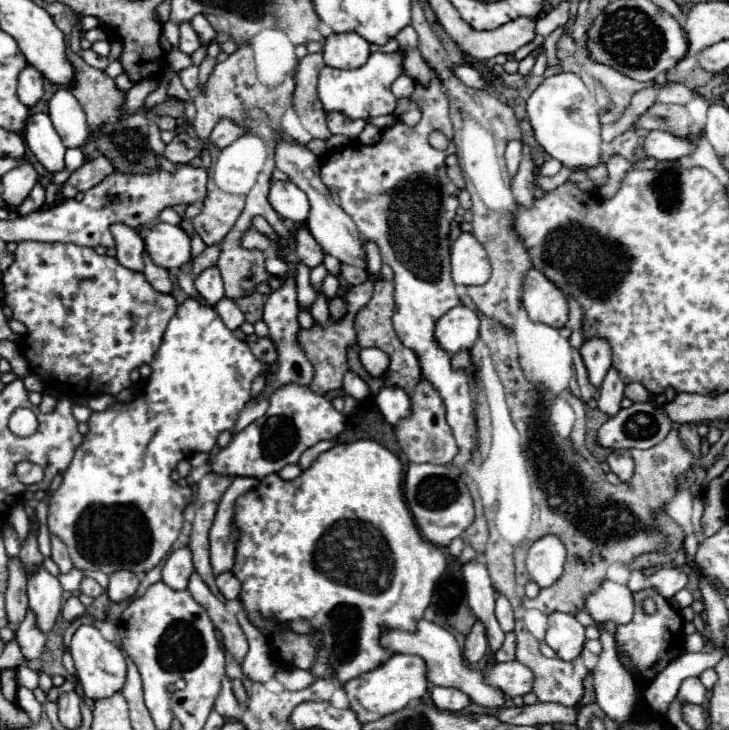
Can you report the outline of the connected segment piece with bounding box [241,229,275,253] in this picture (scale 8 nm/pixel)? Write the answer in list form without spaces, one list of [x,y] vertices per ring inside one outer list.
[[[249,229],[247,233],[245,233],[245,237],[241,239],[241,243],[243,243],[243,247],[247,247],[247,249],[261,249],[261,251],[265,251],[265,253],[273,253],[275,249],[273,249],[273,243],[265,237],[265,235],[261,235],[259,231],[255,231],[255,229]]]

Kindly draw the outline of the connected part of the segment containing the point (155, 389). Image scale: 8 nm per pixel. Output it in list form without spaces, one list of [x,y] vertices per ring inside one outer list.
[[[187,299],[185,303],[181,303],[175,311],[175,315],[171,317],[169,325],[167,325],[167,331],[163,335],[163,343],[161,347],[157,349],[153,361],[151,361],[151,377],[147,381],[147,387],[145,387],[145,393],[135,397],[133,401],[129,403],[113,403],[109,409],[101,411],[101,413],[93,413],[89,417],[89,433],[85,437],[85,441],[81,443],[81,447],[77,449],[73,461],[69,463],[65,475],[63,475],[63,483],[61,487],[53,493],[51,501],[49,501],[49,531],[55,533],[59,539],[65,541],[67,549],[69,549],[69,557],[75,565],[75,569],[87,569],[87,571],[101,571],[105,575],[111,575],[115,571],[121,571],[121,569],[127,569],[127,571],[133,571],[137,575],[141,573],[147,573],[151,571],[171,549],[173,541],[177,539],[179,531],[181,531],[181,525],[183,525],[183,507],[191,503],[191,489],[185,489],[185,487],[179,487],[173,479],[171,479],[171,471],[177,467],[179,461],[183,459],[189,459],[191,455],[195,453],[211,453],[211,449],[215,447],[217,443],[217,437],[221,431],[225,429],[233,429],[235,423],[237,423],[237,417],[241,413],[241,409],[245,407],[245,403],[251,399],[251,383],[253,379],[259,375],[259,373],[267,373],[267,367],[255,359],[255,355],[251,353],[251,349],[247,347],[245,341],[237,339],[227,327],[225,323],[221,321],[221,317],[217,315],[217,311],[209,305],[203,305],[199,303],[197,299]]]

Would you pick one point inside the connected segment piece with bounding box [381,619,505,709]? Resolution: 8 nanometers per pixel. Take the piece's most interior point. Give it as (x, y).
(446, 667)

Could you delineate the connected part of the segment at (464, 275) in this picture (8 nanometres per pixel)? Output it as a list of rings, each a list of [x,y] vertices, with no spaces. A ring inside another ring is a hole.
[[[461,233],[451,251],[451,277],[457,285],[483,285],[491,277],[491,265],[483,245],[471,235]]]

